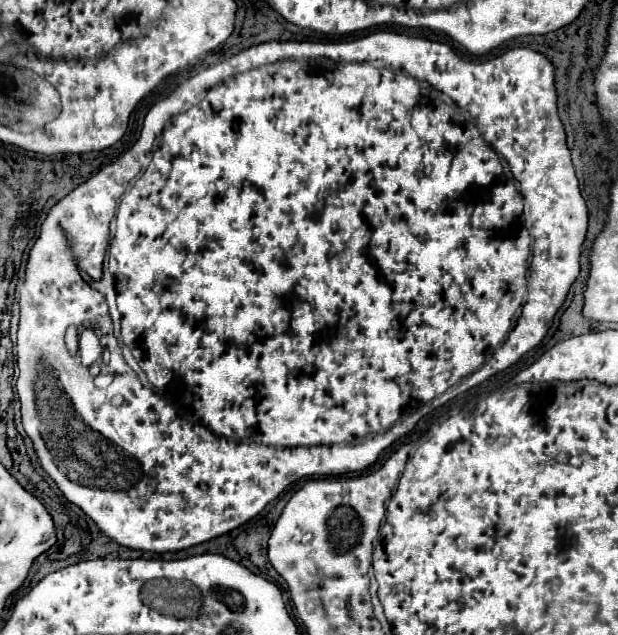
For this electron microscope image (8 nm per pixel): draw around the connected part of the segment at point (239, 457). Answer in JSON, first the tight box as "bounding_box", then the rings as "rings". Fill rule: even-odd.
{"bounding_box":[17,31,587,552],"rings":[[[376,31],[376,32],[373,32],[373,34],[371,34],[371,33],[370,33],[370,34],[369,34],[369,36],[365,36],[365,38],[359,38],[359,40],[353,40],[353,42],[337,42],[337,41],[333,41],[333,42],[263,42],[263,44],[257,44],[257,46],[251,46],[251,48],[249,48],[249,50],[245,50],[245,52],[241,52],[241,54],[237,54],[237,56],[235,56],[235,58],[231,58],[231,60],[226,60],[226,61],[223,61],[223,62],[221,62],[221,63],[218,63],[218,64],[216,64],[216,66],[211,66],[211,67],[209,67],[209,68],[207,68],[207,69],[206,69],[206,70],[205,70],[205,71],[203,71],[203,72],[201,72],[201,73],[199,73],[199,74],[197,74],[197,75],[195,75],[195,76],[193,76],[193,77],[191,77],[191,78],[189,78],[189,79],[190,79],[190,80],[188,80],[188,79],[187,79],[187,80],[186,80],[186,81],[184,81],[184,82],[183,82],[183,83],[182,83],[182,84],[181,84],[181,85],[180,85],[180,86],[179,86],[179,88],[177,88],[177,92],[175,92],[175,94],[171,94],[171,96],[169,96],[169,98],[165,98],[165,100],[161,100],[161,102],[157,102],[157,103],[156,103],[156,104],[155,104],[155,105],[154,105],[154,106],[152,106],[152,107],[151,107],[151,108],[150,108],[150,109],[149,109],[149,111],[148,111],[148,113],[147,113],[147,115],[146,115],[146,117],[145,117],[145,126],[143,126],[143,130],[141,130],[141,136],[139,136],[139,140],[137,140],[137,142],[135,142],[135,146],[133,146],[133,148],[131,148],[131,150],[129,150],[129,152],[125,152],[125,154],[123,154],[123,156],[121,156],[121,158],[119,158],[119,160],[117,160],[117,162],[113,162],[113,164],[111,164],[111,166],[105,166],[105,168],[103,168],[103,170],[101,170],[101,172],[97,172],[97,174],[95,174],[95,176],[93,176],[93,178],[89,178],[89,180],[87,180],[87,182],[83,182],[83,184],[81,184],[81,186],[77,186],[77,188],[75,188],[75,190],[73,190],[73,192],[71,192],[71,194],[69,194],[69,196],[65,196],[65,198],[63,198],[63,199],[62,199],[62,200],[61,200],[61,201],[59,201],[59,202],[58,202],[58,203],[57,203],[57,204],[56,204],[56,205],[55,205],[55,206],[53,206],[53,207],[52,207],[52,209],[51,209],[51,210],[50,210],[50,211],[49,211],[49,212],[48,212],[48,214],[47,214],[47,218],[46,218],[46,219],[45,219],[45,221],[44,221],[44,222],[43,222],[43,224],[42,224],[42,226],[41,226],[41,232],[40,232],[40,235],[39,235],[39,237],[38,237],[38,238],[37,238],[37,242],[35,242],[35,246],[33,246],[33,248],[31,248],[31,254],[29,254],[29,262],[27,262],[27,270],[25,270],[25,282],[23,282],[23,286],[21,286],[21,290],[19,290],[19,306],[21,306],[21,320],[19,320],[19,338],[17,338],[17,364],[19,364],[19,378],[17,378],[17,394],[19,394],[19,400],[21,400],[21,414],[23,414],[23,428],[25,428],[25,432],[27,432],[27,436],[29,436],[29,438],[31,438],[31,440],[33,440],[33,444],[35,444],[35,450],[37,450],[37,456],[39,456],[39,462],[41,462],[41,466],[43,466],[43,468],[45,468],[45,472],[47,472],[47,474],[49,474],[49,476],[51,476],[51,478],[53,478],[53,480],[55,480],[55,482],[57,482],[57,486],[59,486],[59,488],[61,488],[61,490],[63,490],[63,494],[65,494],[65,498],[67,498],[67,500],[69,500],[69,502],[73,502],[73,504],[77,504],[77,506],[79,506],[79,508],[81,508],[81,510],[83,510],[83,512],[85,512],[85,514],[87,514],[87,516],[91,516],[91,518],[93,518],[93,520],[95,520],[95,524],[97,524],[97,526],[99,526],[99,528],[101,528],[101,532],[105,532],[105,534],[107,534],[107,536],[109,536],[109,538],[113,538],[113,540],[115,540],[115,542],[119,542],[119,544],[121,544],[121,546],[127,546],[127,548],[135,548],[135,550],[149,550],[149,552],[175,552],[175,550],[185,550],[185,548],[189,548],[189,546],[195,546],[195,544],[201,544],[201,542],[205,542],[205,540],[211,540],[211,538],[217,538],[217,536],[221,536],[221,534],[227,534],[227,532],[231,532],[231,530],[235,530],[235,528],[239,528],[239,526],[241,526],[241,524],[245,524],[245,522],[249,522],[249,520],[251,520],[251,518],[255,518],[255,516],[257,516],[257,514],[259,514],[259,512],[261,512],[261,510],[263,510],[263,508],[265,508],[265,506],[267,506],[267,504],[269,504],[269,502],[271,502],[271,500],[275,500],[275,498],[277,498],[277,496],[279,496],[279,494],[281,494],[281,492],[283,492],[283,490],[285,490],[285,486],[289,486],[289,484],[293,484],[293,482],[297,482],[297,480],[299,480],[299,478],[305,478],[305,476],[327,476],[327,474],[343,474],[343,472],[357,472],[357,470],[359,470],[359,466],[363,466],[363,468],[367,468],[367,466],[369,466],[369,464],[373,464],[373,462],[375,462],[375,460],[377,460],[377,456],[379,456],[379,452],[381,452],[381,450],[385,450],[385,448],[387,448],[387,446],[391,446],[391,444],[393,444],[393,442],[395,442],[395,440],[397,440],[397,438],[399,438],[399,436],[403,436],[403,434],[407,434],[407,432],[409,432],[409,430],[413,430],[413,426],[415,426],[415,424],[417,424],[417,422],[419,422],[419,420],[421,420],[421,418],[423,418],[423,416],[425,416],[425,414],[429,414],[429,412],[431,412],[431,411],[433,411],[433,410],[435,410],[435,409],[436,409],[436,408],[438,408],[438,407],[437,407],[437,406],[439,406],[439,404],[445,404],[445,402],[447,402],[447,400],[448,400],[448,402],[449,402],[449,400],[452,400],[452,399],[454,399],[454,398],[455,398],[455,397],[458,397],[458,396],[459,396],[459,395],[461,395],[461,394],[463,394],[463,393],[465,393],[465,392],[467,392],[467,391],[468,391],[468,390],[469,390],[469,388],[473,388],[473,386],[477,386],[477,384],[481,384],[481,382],[485,382],[485,380],[487,380],[487,378],[491,378],[491,376],[494,376],[494,375],[496,375],[496,374],[497,374],[497,372],[501,372],[501,370],[505,370],[505,368],[509,368],[509,366],[511,366],[511,364],[515,364],[515,362],[517,362],[517,360],[519,360],[519,358],[521,358],[521,354],[525,354],[525,352],[527,352],[527,350],[531,350],[531,348],[533,348],[533,346],[537,346],[537,344],[539,344],[539,342],[541,342],[541,340],[543,340],[543,336],[545,336],[545,334],[547,334],[547,330],[549,330],[549,326],[551,326],[551,320],[553,320],[553,316],[555,316],[555,312],[557,312],[557,308],[559,308],[559,306],[561,306],[561,302],[563,302],[563,300],[565,300],[565,296],[567,296],[567,290],[569,290],[569,286],[571,286],[571,284],[573,284],[573,280],[575,280],[575,278],[577,278],[577,274],[579,274],[579,254],[581,254],[581,244],[583,244],[583,240],[585,240],[585,232],[587,232],[587,206],[585,206],[585,200],[583,200],[583,196],[581,196],[581,192],[579,192],[579,182],[577,182],[577,176],[575,176],[575,170],[573,170],[573,164],[571,164],[571,154],[569,154],[569,148],[567,148],[567,142],[565,142],[565,128],[563,128],[563,124],[561,124],[561,118],[559,118],[559,114],[557,114],[557,90],[555,90],[555,66],[553,66],[553,62],[551,62],[551,60],[549,60],[549,58],[547,58],[547,56],[543,56],[543,54],[539,54],[539,52],[535,52],[535,50],[531,50],[531,48],[513,48],[513,50],[508,50],[508,51],[506,51],[506,52],[505,52],[505,53],[503,53],[503,54],[501,54],[501,55],[499,55],[499,56],[490,56],[490,57],[488,57],[488,56],[482,56],[482,59],[481,59],[481,58],[480,58],[480,57],[472,57],[472,58],[468,58],[468,59],[466,59],[466,58],[465,58],[465,57],[462,57],[462,56],[460,56],[460,55],[459,55],[459,54],[457,54],[457,53],[456,53],[456,51],[455,51],[455,50],[454,50],[454,49],[453,49],[453,48],[451,48],[451,46],[447,46],[447,44],[443,44],[443,43],[441,43],[441,42],[431,42],[431,40],[425,40],[425,38],[415,38],[415,36],[405,36],[405,34],[399,34],[399,33],[397,33],[397,32],[393,32],[393,31]],[[375,60],[377,60],[377,62],[383,62],[383,64],[387,64],[387,66],[391,66],[391,68],[395,68],[395,70],[403,70],[403,72],[407,72],[407,74],[409,74],[409,76],[405,76],[405,74],[397,74],[397,72],[395,72],[395,70],[391,70],[391,68],[377,68],[377,66],[373,66],[373,64],[357,64],[357,62],[375,62]],[[437,88],[439,88],[439,90],[441,90],[441,92],[443,92],[443,94],[447,94],[447,96],[449,96],[449,98],[451,98],[451,100],[453,100],[453,102],[455,102],[455,104],[457,104],[457,106],[459,106],[459,108],[457,108],[457,106],[453,106],[453,104],[447,104],[447,102],[441,102],[441,100],[445,100],[445,96],[443,96],[443,94],[441,94],[441,92],[439,92],[439,90],[437,90]],[[201,92],[203,92],[203,96],[201,96],[201,100],[199,100],[199,104],[195,104],[195,106],[192,106],[192,105],[193,105],[193,104],[194,104],[194,103],[195,103],[195,101],[196,101],[196,98],[197,98],[197,97],[198,97],[198,95],[199,95],[199,94],[200,94],[200,93],[201,93]],[[461,108],[463,108],[463,110],[467,110],[467,112],[469,112],[469,114],[471,114],[471,116],[473,116],[473,118],[477,118],[477,120],[479,120],[479,130],[477,130],[477,126],[475,126],[475,120],[473,120],[473,118],[471,118],[471,116],[469,116],[469,114],[467,114],[467,112],[463,112],[463,110],[461,110]],[[161,130],[163,130],[163,134],[161,134],[161,142],[159,142],[159,146],[157,146],[157,150],[155,150],[155,152],[153,152],[153,156],[151,156],[151,162],[149,162],[149,166],[147,166],[147,170],[145,170],[145,172],[143,172],[143,174],[141,174],[141,178],[139,178],[139,180],[135,180],[135,184],[133,184],[133,186],[131,186],[131,188],[129,188],[129,190],[127,190],[127,192],[125,192],[125,194],[123,194],[123,190],[126,190],[126,189],[127,189],[127,188],[128,188],[128,186],[129,186],[129,182],[131,182],[131,180],[133,180],[133,178],[135,178],[135,176],[137,176],[137,174],[139,174],[139,172],[141,172],[141,168],[145,168],[145,164],[147,164],[147,158],[149,158],[149,156],[147,156],[147,152],[151,152],[151,148],[153,148],[153,142],[155,142],[155,138],[157,138],[157,134],[159,134],[159,132],[161,132]],[[495,152],[499,152],[499,154],[501,154],[501,156],[503,156],[503,160],[505,160],[505,168],[507,168],[507,172],[509,172],[509,174],[511,174],[511,176],[513,176],[513,178],[515,178],[515,180],[517,180],[517,182],[521,182],[521,186],[519,186],[519,192],[521,192],[521,194],[519,194],[519,192],[517,192],[517,188],[515,188],[515,184],[513,184],[513,182],[511,182],[511,180],[507,180],[507,178],[505,178],[505,174],[503,174],[503,166],[501,166],[501,162],[499,162],[499,156],[497,156],[497,154],[495,154]],[[113,218],[115,218],[115,234],[113,234],[113,240],[111,240],[111,220],[113,220]],[[525,221],[531,221],[531,222],[532,222],[532,224],[531,224],[531,226],[530,226],[530,229],[529,229],[529,232],[530,232],[530,235],[531,235],[531,238],[532,238],[532,240],[533,240],[533,242],[532,242],[532,252],[533,252],[533,254],[532,254],[532,258],[531,258],[531,268],[529,268],[529,278],[527,278],[527,256],[529,256],[529,244],[531,244],[531,238],[529,238],[529,232],[527,232],[527,228],[525,228]],[[109,242],[110,242],[110,246],[109,246],[109,253],[108,253],[108,256],[109,256],[109,261],[108,261],[108,268],[107,268],[107,267],[106,267],[106,265],[107,265],[107,257],[106,257],[106,259],[105,259],[105,261],[104,261],[104,274],[103,274],[103,258],[105,258],[105,252],[107,252],[107,244],[109,244]],[[97,282],[107,282],[107,286],[106,286],[106,287],[105,287],[105,288],[104,288],[104,296],[103,296],[103,294],[101,294],[101,292],[99,292],[99,290],[97,290]],[[107,303],[108,303],[108,304],[109,304],[109,310],[117,310],[117,308],[119,308],[119,312],[121,312],[121,315],[120,315],[120,321],[121,321],[121,334],[120,334],[120,335],[119,335],[119,336],[118,336],[118,337],[117,337],[117,336],[115,336],[115,335],[114,335],[114,330],[113,330],[113,322],[112,322],[112,319],[111,319],[111,318],[109,318],[109,312],[107,312]],[[73,324],[75,324],[75,326],[77,326],[77,327],[79,327],[79,328],[80,328],[80,329],[81,329],[81,333],[80,333],[80,334],[79,334],[79,343],[78,343],[78,350],[77,350],[77,353],[76,353],[76,355],[75,355],[75,356],[69,356],[69,351],[68,351],[68,349],[67,349],[67,348],[65,348],[65,342],[63,342],[63,338],[65,338],[65,332],[67,332],[67,328],[69,328],[69,326],[73,326]],[[94,367],[95,367],[95,368],[96,368],[96,369],[97,369],[97,370],[98,370],[98,373],[92,373],[92,368],[94,368]],[[175,408],[177,408],[177,410],[179,410],[179,412],[181,412],[181,414],[191,414],[191,416],[193,416],[193,418],[195,418],[195,420],[199,420],[199,424],[191,424],[191,422],[189,422],[189,420],[188,420],[188,419],[186,419],[186,418],[185,418],[185,417],[179,417],[179,416],[177,416],[177,411],[176,411],[176,409],[175,409]]]}

